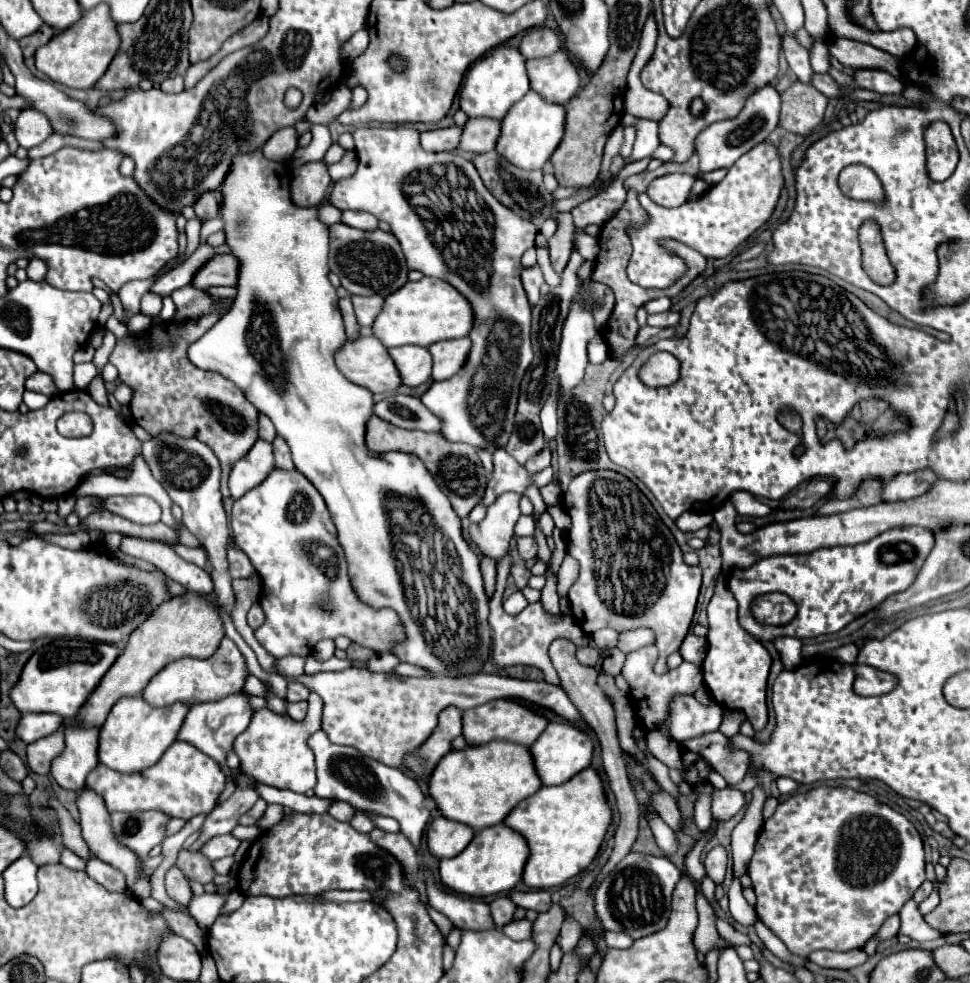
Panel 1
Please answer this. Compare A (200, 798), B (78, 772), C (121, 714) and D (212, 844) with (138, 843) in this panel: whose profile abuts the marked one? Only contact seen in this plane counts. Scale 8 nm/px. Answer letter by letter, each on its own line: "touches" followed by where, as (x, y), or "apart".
A: touches (143, 810)
B: apart
C: apart
D: apart

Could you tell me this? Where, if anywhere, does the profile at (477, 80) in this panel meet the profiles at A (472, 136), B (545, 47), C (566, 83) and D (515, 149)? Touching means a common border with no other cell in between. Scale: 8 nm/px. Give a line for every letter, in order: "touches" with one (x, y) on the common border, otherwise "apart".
A: touches (485, 117)
B: touches (521, 53)
C: touches (527, 75)
D: touches (515, 103)

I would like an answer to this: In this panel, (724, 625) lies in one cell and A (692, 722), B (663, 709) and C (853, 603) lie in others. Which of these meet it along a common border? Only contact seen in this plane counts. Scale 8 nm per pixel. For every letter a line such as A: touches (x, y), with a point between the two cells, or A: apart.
A: touches (719, 705)
B: touches (702, 674)
C: touches (737, 614)

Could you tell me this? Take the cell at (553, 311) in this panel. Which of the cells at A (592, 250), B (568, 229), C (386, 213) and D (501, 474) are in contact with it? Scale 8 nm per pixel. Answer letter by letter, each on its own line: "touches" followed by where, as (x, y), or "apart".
A: touches (580, 253)
B: touches (568, 261)
C: touches (523, 375)
D: touches (513, 457)

